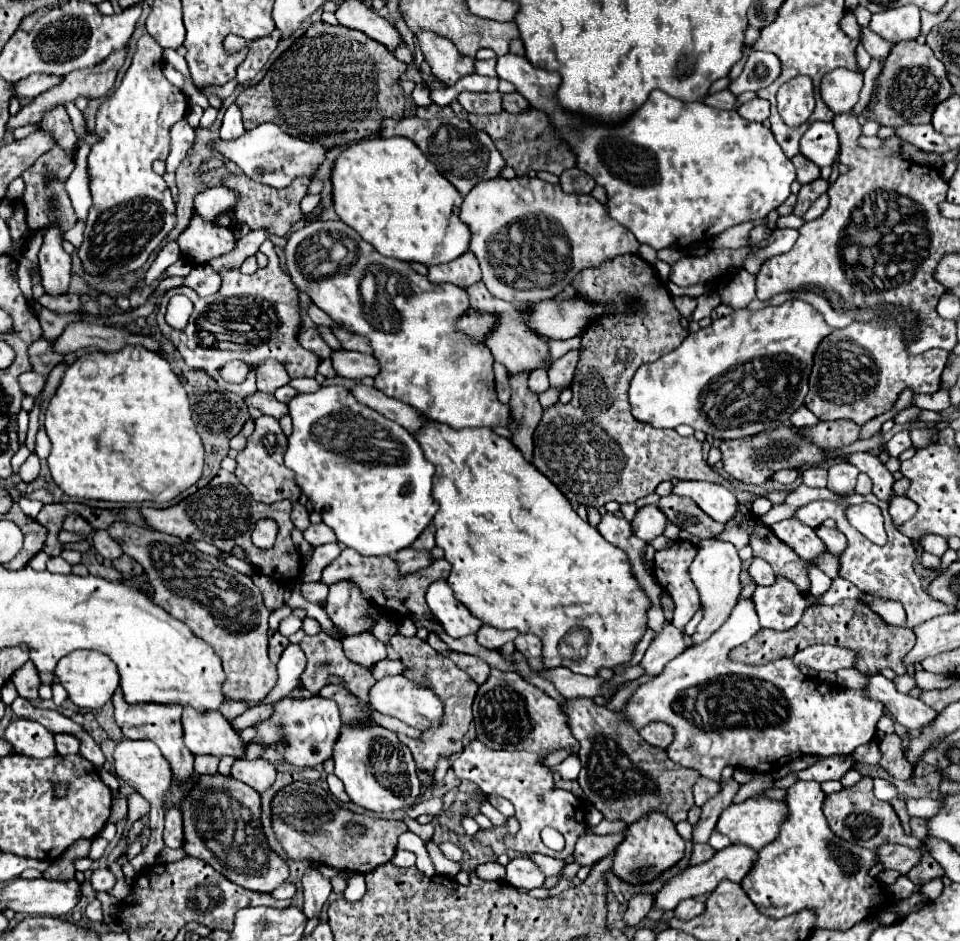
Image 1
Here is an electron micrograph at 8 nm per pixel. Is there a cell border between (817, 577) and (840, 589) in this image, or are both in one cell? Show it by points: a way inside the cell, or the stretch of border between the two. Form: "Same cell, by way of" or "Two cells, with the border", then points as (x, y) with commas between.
Two cells, with the border (818, 601), (820, 597), (824, 596), (825, 592), (829, 590), (829, 588), (831, 587), (833, 577)

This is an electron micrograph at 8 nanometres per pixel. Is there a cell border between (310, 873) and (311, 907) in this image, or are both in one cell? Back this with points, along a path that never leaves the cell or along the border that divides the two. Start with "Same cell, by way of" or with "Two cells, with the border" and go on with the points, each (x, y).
Same cell, by way of (310, 890)

